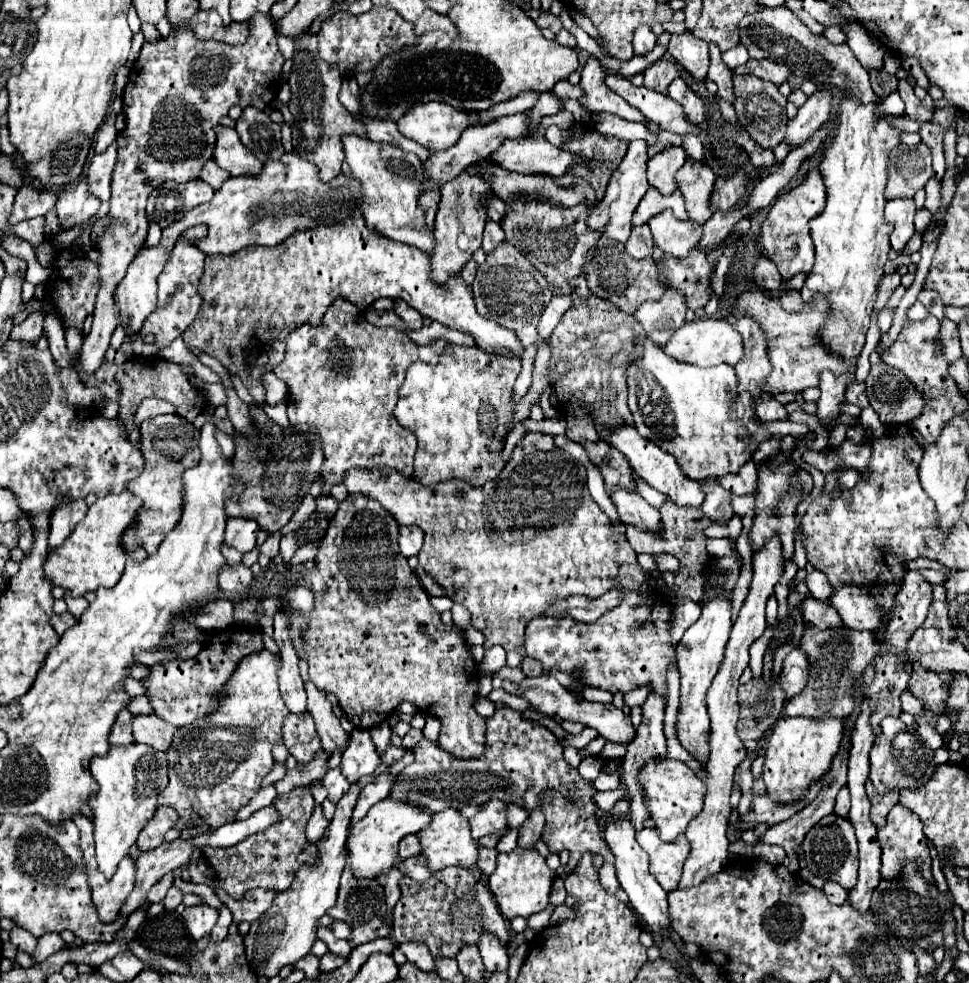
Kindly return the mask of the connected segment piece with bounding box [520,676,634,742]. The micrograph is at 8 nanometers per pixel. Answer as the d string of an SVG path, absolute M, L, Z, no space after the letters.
M552 676L534 678L534 688L522 690L520 696L530 704L530 710L542 712L542 714L546 714L546 716L558 716L558 718L570 720L570 722L580 722L580 724L590 726L590 728L596 728L596 730L600 732L600 736L608 738L610 742L630 742L632 736L634 736L632 722L630 722L630 718L628 718L622 710L614 708L612 704L590 702L590 700L578 698L576 694L572 694L568 688L564 688L564 686L562 686L556 678L552 678Z

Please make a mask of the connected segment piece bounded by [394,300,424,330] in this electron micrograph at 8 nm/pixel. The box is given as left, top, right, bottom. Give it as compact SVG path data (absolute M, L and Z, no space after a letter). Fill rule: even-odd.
M396 300L394 302L394 312L406 322L406 326L410 328L410 330L420 330L422 328L422 316L420 316L420 312L416 312L412 306L408 306L408 304L404 304L404 300Z

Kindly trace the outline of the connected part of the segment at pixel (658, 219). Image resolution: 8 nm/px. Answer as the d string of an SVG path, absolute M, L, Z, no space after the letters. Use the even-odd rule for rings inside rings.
M662 212L648 222L652 230L654 244L676 258L686 258L686 254L696 246L696 238L700 236L700 224L682 222L672 216L672 212Z

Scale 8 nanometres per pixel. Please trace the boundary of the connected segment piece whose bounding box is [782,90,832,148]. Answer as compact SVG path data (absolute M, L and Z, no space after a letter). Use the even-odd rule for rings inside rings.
M828 90L814 92L806 100L806 104L798 108L798 114L792 120L788 120L782 142L788 144L790 148L798 148L828 122L830 112L832 112L832 94Z

